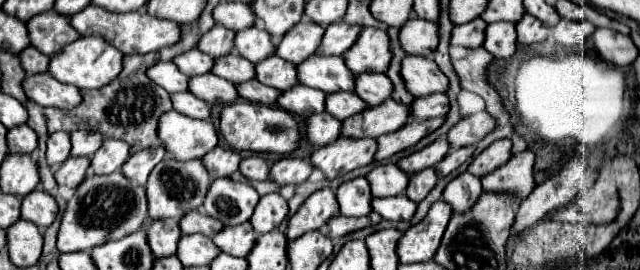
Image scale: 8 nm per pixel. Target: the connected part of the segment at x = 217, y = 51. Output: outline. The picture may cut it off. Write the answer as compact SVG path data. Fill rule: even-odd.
M214 25L210 31L206 31L206 33L198 39L196 47L198 47L202 53L214 57L214 59L216 59L216 57L222 57L222 55L230 53L232 47L234 47L234 31L222 27L222 25Z

